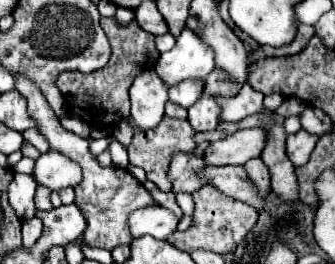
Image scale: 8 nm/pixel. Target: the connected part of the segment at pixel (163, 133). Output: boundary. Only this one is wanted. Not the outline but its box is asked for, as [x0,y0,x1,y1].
[127,116,195,192]

